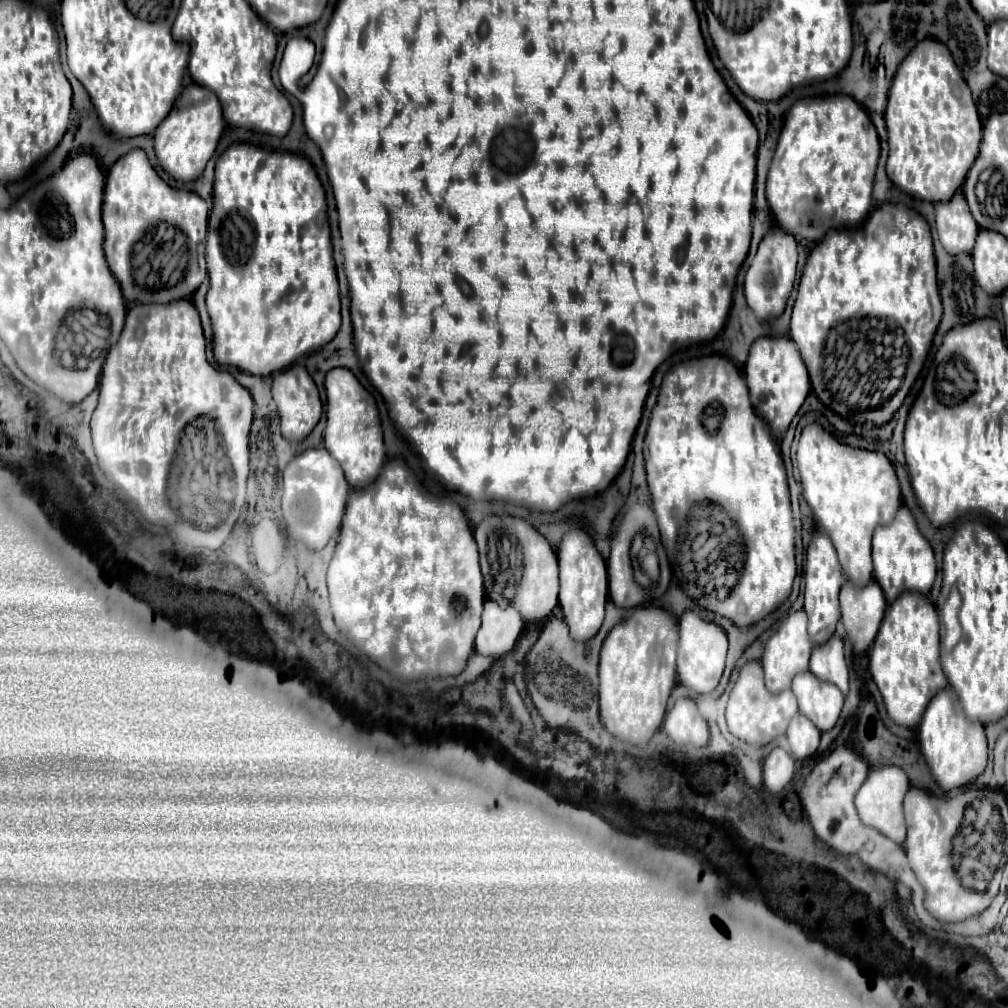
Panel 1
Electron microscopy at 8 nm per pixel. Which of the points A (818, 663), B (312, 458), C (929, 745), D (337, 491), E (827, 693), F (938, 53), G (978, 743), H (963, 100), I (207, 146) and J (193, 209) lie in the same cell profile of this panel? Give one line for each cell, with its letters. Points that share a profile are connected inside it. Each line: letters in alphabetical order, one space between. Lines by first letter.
A
B D
C G
E
F H
I
J

